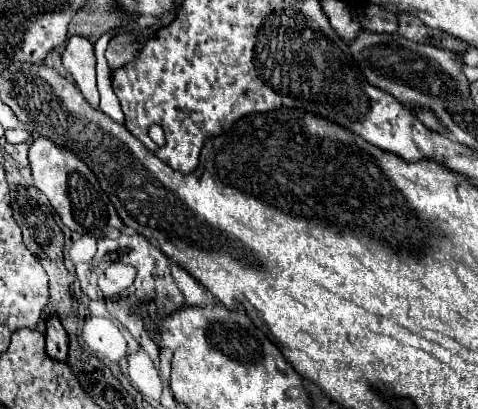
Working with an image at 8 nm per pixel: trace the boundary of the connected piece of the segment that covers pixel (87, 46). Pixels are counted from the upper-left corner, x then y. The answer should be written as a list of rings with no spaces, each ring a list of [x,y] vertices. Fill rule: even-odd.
[[[68,39],[62,63],[66,71],[74,77],[78,89],[86,97],[86,101],[98,109],[98,89],[96,89],[96,59],[94,59],[94,47],[88,39]]]

